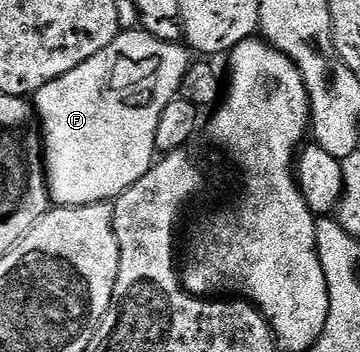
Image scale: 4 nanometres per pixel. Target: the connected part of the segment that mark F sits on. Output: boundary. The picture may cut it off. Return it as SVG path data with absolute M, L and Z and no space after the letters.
M125 30L117 35L106 48L99 50L95 58L87 58L83 66L75 66L67 74L55 78L55 82L47 82L47 86L40 88L35 94L35 115L39 121L39 131L43 137L43 155L45 158L45 181L49 183L49 199L54 205L63 208L74 208L75 206L87 206L88 204L100 204L116 200L131 182L139 182L143 174L152 168L155 163L155 126L159 126L159 114L163 114L163 106L167 102L178 99L183 82L183 74L187 74L191 63L191 52L184 43L172 40L160 40L144 30Z

